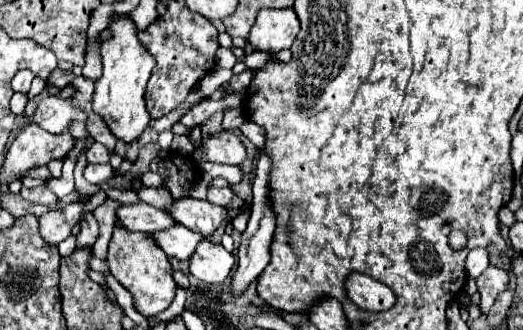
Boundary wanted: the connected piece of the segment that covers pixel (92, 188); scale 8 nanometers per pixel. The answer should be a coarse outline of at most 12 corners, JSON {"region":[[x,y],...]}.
{"region":[[88,135],[74,169],[75,189],[80,200],[94,196],[100,188],[83,177],[86,152],[95,141]]}

